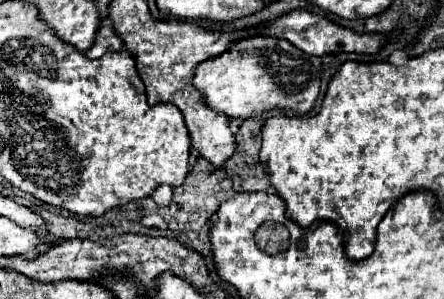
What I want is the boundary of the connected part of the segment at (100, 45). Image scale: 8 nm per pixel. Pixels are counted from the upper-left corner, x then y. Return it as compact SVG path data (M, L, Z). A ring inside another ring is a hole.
M107 21L105 25L101 25L99 33L97 33L97 39L95 39L95 45L85 51L85 55L89 59L99 59L103 57L107 51L121 51L123 49L123 41L119 39L119 35L115 33L113 25Z

